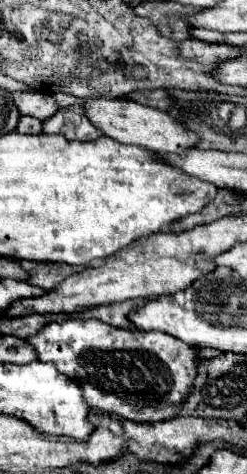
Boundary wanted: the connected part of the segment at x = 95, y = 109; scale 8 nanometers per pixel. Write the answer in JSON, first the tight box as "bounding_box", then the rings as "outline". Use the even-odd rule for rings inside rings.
{"bounding_box":[84,99,196,153],"outline":[[[84,99],[84,109],[88,119],[106,135],[116,139],[118,143],[128,145],[140,145],[150,151],[160,153],[176,153],[176,151],[188,151],[192,143],[196,143],[196,135],[188,135],[188,129],[182,123],[176,123],[166,111],[152,109],[146,105],[140,105],[130,99]]]}

